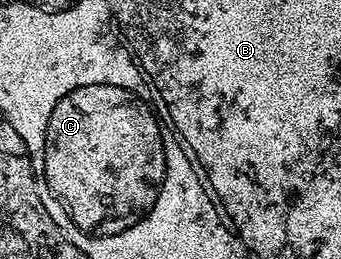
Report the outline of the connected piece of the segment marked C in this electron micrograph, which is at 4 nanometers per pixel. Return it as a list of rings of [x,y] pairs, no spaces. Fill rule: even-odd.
[[[88,80],[88,84],[76,84],[76,88],[68,88],[68,92],[60,92],[56,100],[52,100],[52,108],[48,108],[48,120],[44,120],[44,144],[40,144],[40,168],[36,171],[38,188],[48,188],[48,196],[60,204],[60,212],[64,212],[64,220],[80,232],[80,236],[88,236],[88,240],[116,240],[116,236],[124,236],[124,232],[132,232],[132,228],[140,228],[152,212],[156,212],[156,204],[160,204],[160,196],[164,196],[164,184],[168,184],[168,136],[164,136],[164,116],[160,116],[160,108],[144,96],[144,92],[136,92],[136,88],[128,88],[128,84],[112,84],[112,80]]]

